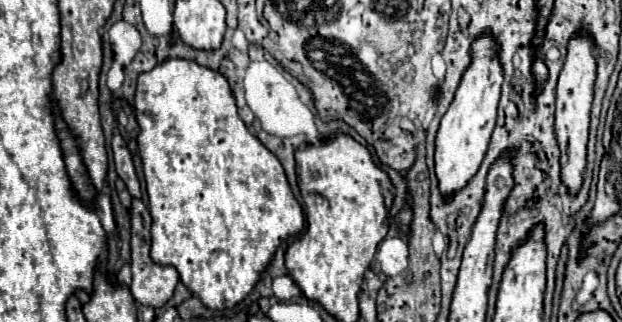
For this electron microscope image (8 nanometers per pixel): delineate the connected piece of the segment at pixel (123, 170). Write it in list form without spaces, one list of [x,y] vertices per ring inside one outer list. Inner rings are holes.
[[[118,132],[112,138],[112,152],[114,152],[116,172],[124,180],[130,196],[132,198],[142,198],[140,196],[140,184],[138,184],[138,178],[136,178],[136,172],[134,172],[134,164],[132,164],[130,152],[128,152],[128,148],[126,148],[126,144],[124,144],[124,140],[122,140],[122,136]]]

